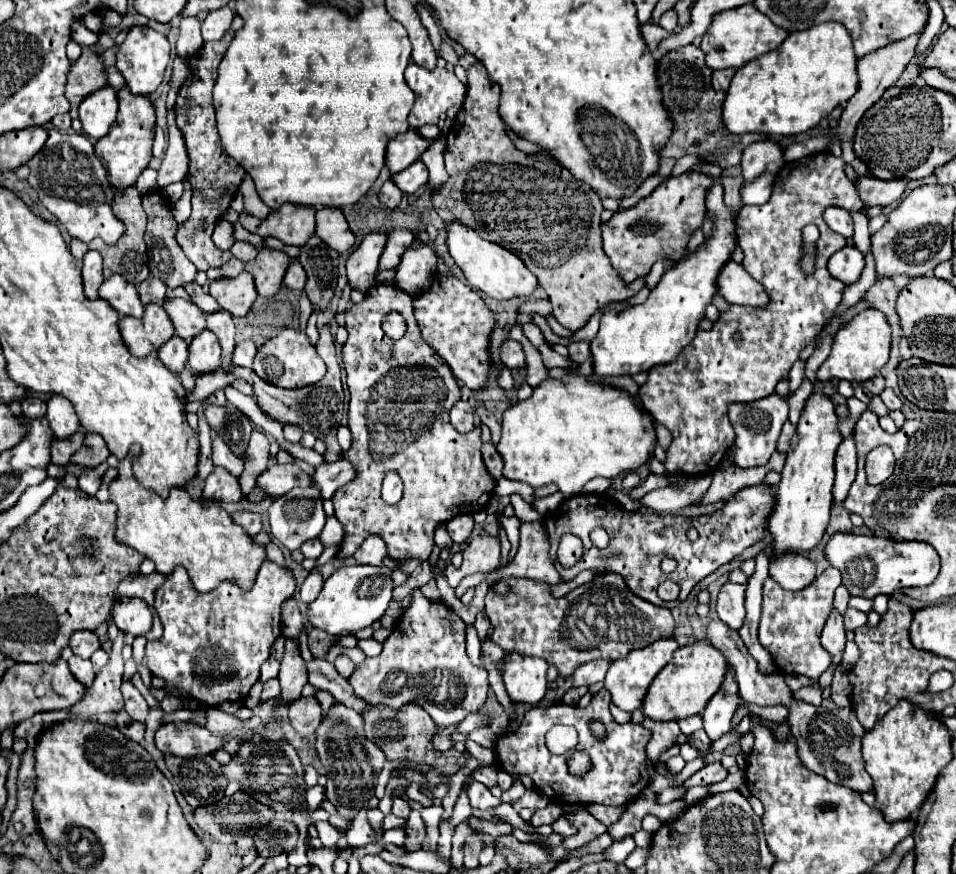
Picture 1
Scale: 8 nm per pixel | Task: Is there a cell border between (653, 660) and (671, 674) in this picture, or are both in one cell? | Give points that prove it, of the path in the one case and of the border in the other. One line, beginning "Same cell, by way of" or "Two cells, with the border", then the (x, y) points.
Two cells, with the border (642, 709), (645, 696), (655, 676), (671, 662), (675, 650), (680, 648)

